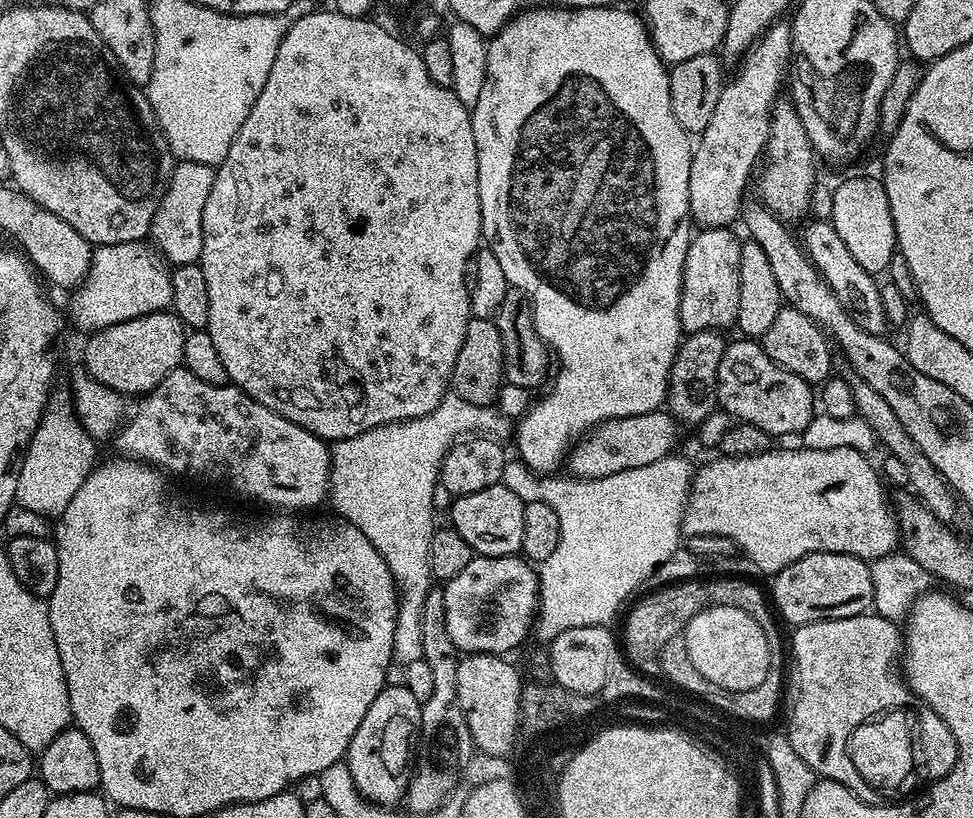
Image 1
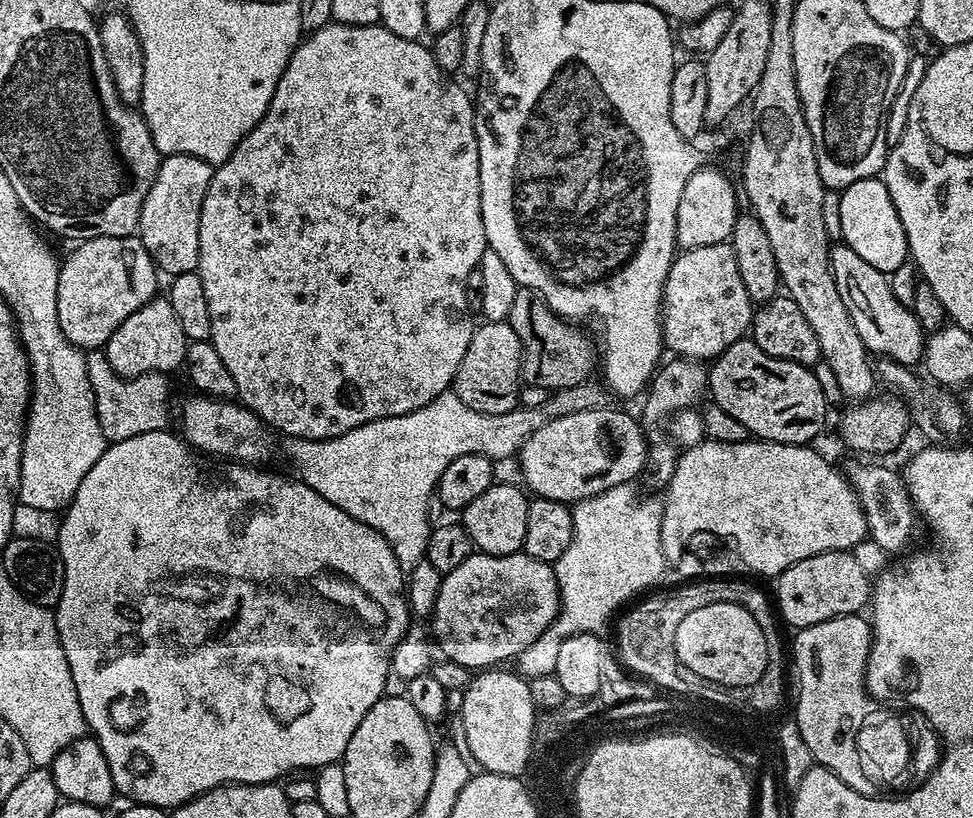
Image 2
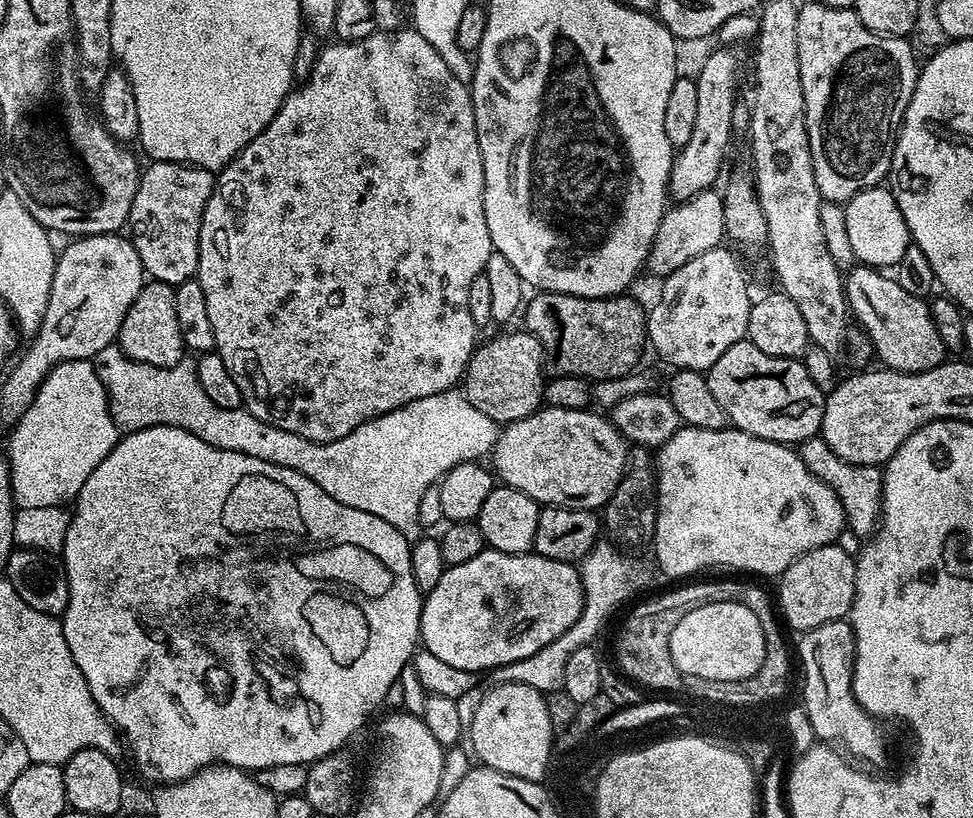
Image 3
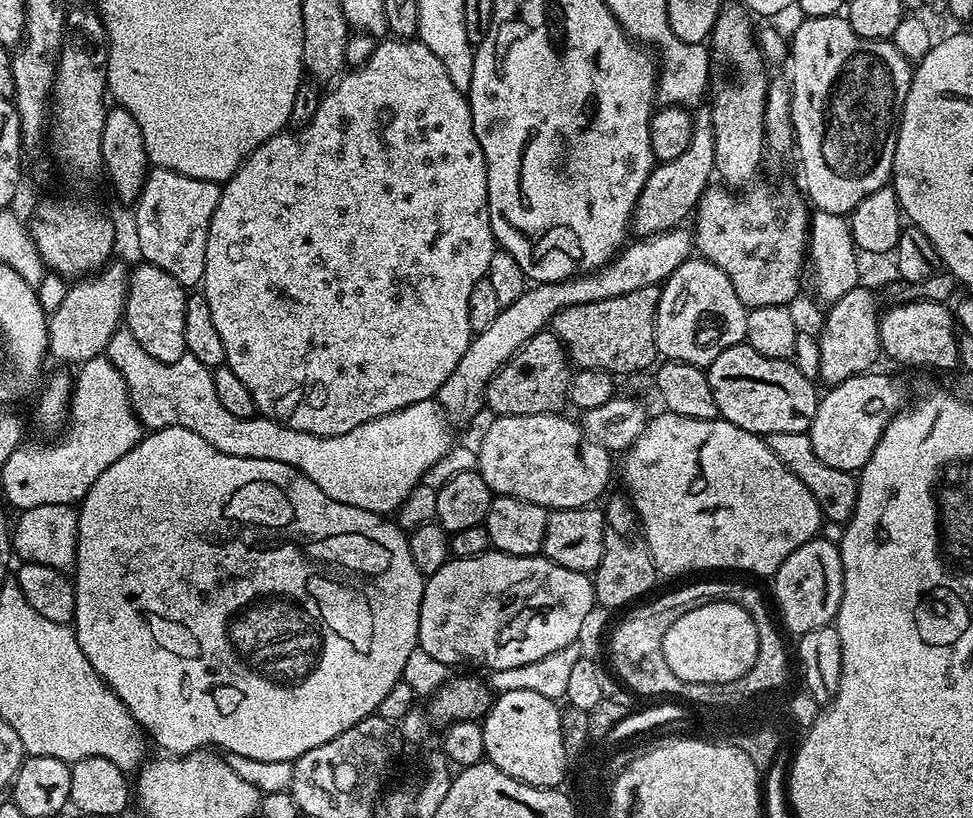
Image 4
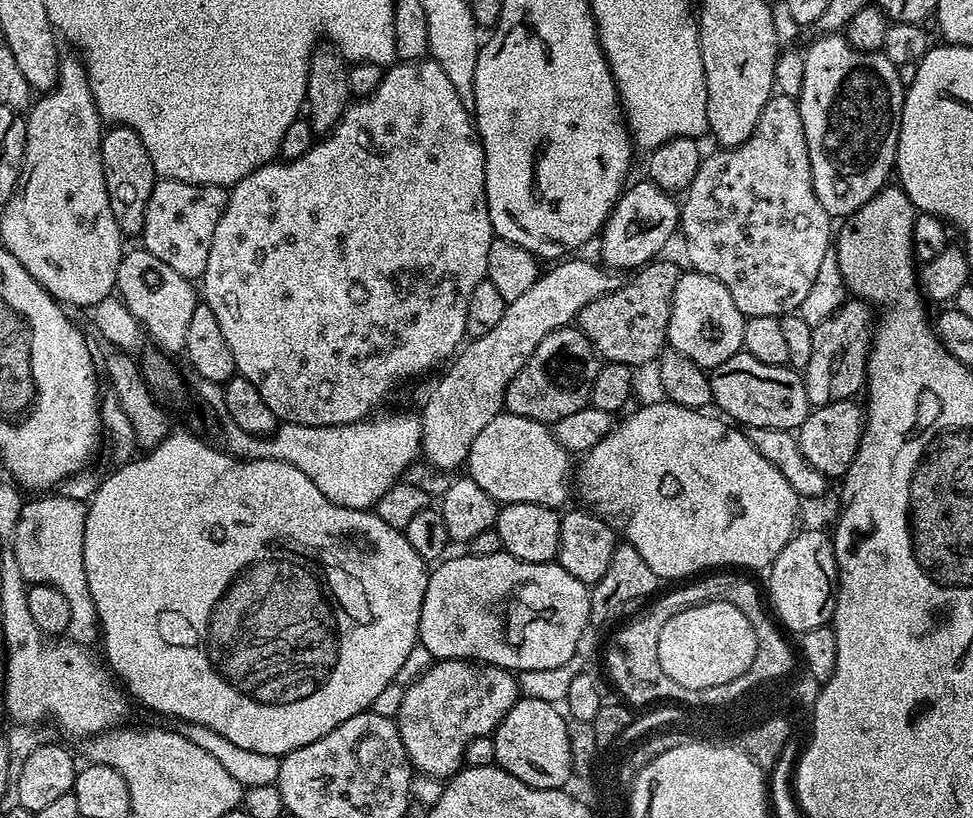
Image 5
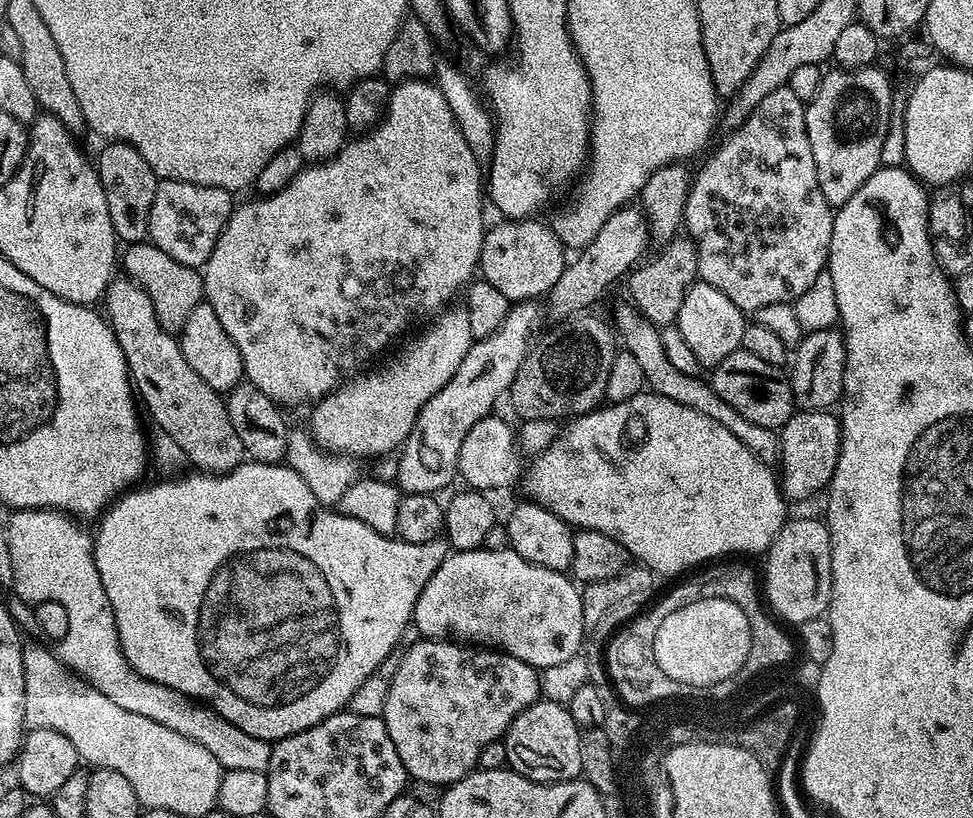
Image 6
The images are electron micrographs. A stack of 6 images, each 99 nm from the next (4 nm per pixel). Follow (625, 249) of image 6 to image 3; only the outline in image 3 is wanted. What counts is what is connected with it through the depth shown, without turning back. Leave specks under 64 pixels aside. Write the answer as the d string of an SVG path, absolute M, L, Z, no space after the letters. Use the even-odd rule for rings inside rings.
M717 47L717 52L712 52L700 64L700 73L694 76L698 86L698 110L694 121L694 130L690 133L690 142L675 153L668 190L671 199L683 202L694 198L699 192L707 192L720 176L720 167L724 164L724 155L728 152L728 143L732 140L732 119L736 116L736 87L740 84L740 56L731 47Z

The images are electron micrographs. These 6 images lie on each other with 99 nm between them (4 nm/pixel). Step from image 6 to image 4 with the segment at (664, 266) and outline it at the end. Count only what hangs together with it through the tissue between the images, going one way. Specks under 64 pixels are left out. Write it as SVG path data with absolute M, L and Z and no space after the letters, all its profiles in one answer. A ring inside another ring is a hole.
M646 286L631 294L618 294L618 298L566 306L554 313L550 328L563 342L569 361L577 369L599 368L621 378L643 368L651 369L657 363L656 311L659 301L660 288Z

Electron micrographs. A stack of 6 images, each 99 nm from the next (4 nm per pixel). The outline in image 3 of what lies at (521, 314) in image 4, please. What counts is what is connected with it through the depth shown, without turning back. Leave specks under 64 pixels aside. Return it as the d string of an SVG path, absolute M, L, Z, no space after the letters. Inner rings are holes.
M719 191L699 192L694 198L676 202L665 211L662 222L658 226L656 240L648 255L647 271L652 271L657 278L669 276L678 266L686 266L690 258L698 258L698 254L706 254L706 250L714 250L725 243L723 195Z

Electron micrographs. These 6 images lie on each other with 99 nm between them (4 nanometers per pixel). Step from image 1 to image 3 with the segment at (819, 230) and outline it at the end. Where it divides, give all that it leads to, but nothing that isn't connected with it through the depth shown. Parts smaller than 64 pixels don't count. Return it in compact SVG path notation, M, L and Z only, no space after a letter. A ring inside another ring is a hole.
M856 266L844 276L844 296L848 300L848 311L861 332L865 332L872 343L875 359L883 367L891 368L894 372L921 372L934 370L934 366L945 363L944 340L940 337L940 328L928 309L928 300L922 296L910 294L902 290L891 275L867 266Z

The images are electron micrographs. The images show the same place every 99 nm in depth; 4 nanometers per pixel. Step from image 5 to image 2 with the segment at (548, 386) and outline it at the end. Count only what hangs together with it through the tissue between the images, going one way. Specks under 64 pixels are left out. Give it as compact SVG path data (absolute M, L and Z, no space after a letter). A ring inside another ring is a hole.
M493 320L484 322L473 331L470 338L470 346L466 346L466 355L462 358L462 362L458 362L458 374L452 380L451 391L458 394L458 398L462 398L462 402L466 402L466 406L470 406L470 410L478 410L478 414L506 414L510 410L514 410L520 403L520 389L522 381L520 379L520 361L524 359L524 347L520 344L518 334L514 334L514 330L502 320Z

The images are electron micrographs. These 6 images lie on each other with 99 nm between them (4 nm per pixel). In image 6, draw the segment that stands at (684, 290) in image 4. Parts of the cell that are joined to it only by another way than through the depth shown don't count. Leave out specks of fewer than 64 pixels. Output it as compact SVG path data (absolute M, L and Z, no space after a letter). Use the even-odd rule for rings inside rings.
M697 282L682 302L682 310L676 315L675 327L682 330L682 338L686 338L690 350L694 350L697 365L704 367L705 364L705 369L711 370L738 351L745 323L745 313L734 306L734 302L730 302L730 298L722 294L722 290L714 290L714 286Z

